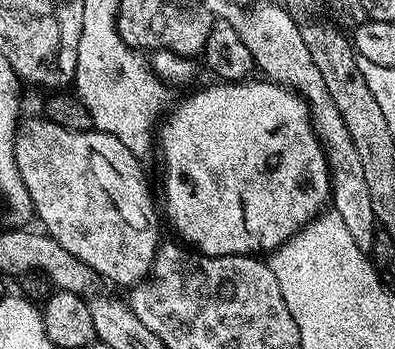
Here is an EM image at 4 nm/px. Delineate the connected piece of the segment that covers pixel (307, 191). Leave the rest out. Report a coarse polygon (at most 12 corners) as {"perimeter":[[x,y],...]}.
{"perimeter":[[216,81],[158,127],[162,215],[271,253],[325,210],[307,103]]}

